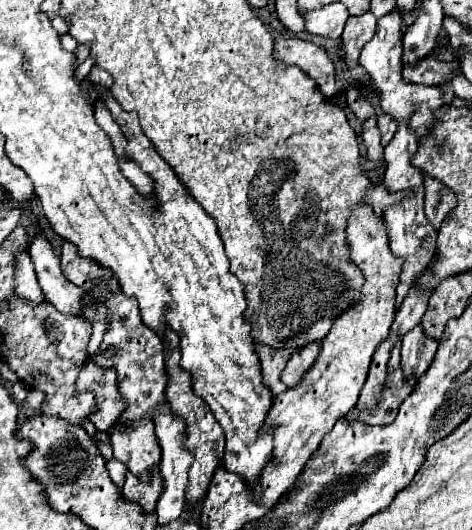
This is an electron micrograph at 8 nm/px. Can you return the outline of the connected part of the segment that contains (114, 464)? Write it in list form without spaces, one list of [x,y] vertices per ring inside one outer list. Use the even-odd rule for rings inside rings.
[[[109,459],[107,461],[107,469],[109,469],[109,477],[117,483],[117,487],[123,487],[123,475],[125,475],[127,467],[117,459]]]

